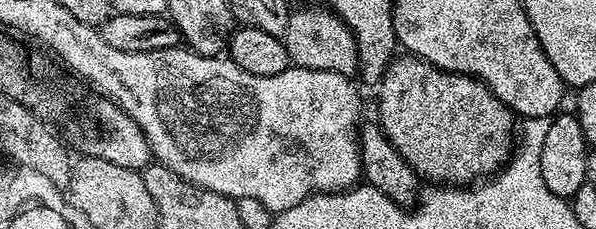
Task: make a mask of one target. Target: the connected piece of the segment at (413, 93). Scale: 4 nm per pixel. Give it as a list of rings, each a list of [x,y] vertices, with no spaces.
[[[403,53],[383,68],[377,90],[378,124],[397,153],[424,180],[432,179],[435,185],[471,185],[510,163],[517,147],[517,119],[482,79],[462,71],[444,71]]]

